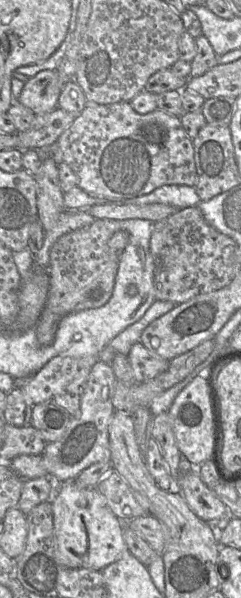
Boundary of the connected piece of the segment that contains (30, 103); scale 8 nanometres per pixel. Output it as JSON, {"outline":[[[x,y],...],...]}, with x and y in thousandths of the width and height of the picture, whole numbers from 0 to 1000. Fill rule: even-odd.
{"outline":[[[178,117],[100,139],[66,169],[149,192],[199,189],[241,179],[261,144],[228,117]]]}

